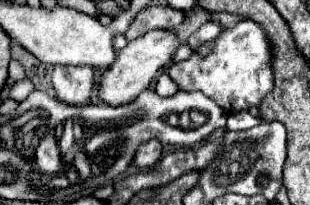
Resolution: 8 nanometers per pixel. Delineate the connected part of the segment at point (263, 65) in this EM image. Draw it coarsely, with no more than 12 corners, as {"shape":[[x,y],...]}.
{"shape":[[244,19],[206,57],[172,63],[182,91],[202,91],[226,115],[272,91],[272,45]]}

